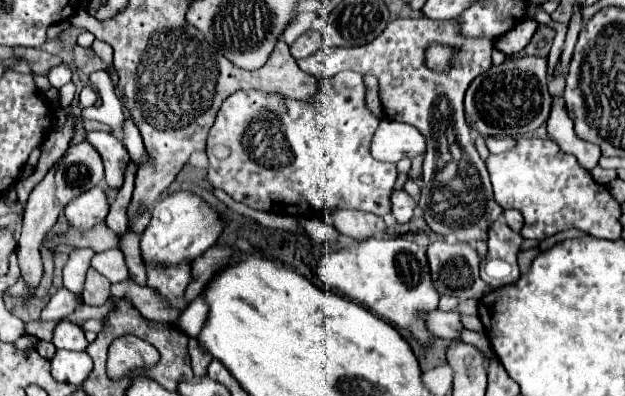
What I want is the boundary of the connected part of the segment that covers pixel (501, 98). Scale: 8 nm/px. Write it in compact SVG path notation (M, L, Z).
M516 56L504 60L500 66L492 66L490 70L472 80L464 98L468 126L480 132L482 136L496 136L496 138L506 138L506 136L520 138L526 132L534 132L548 120L550 104L552 100L548 94L548 60L542 56Z

